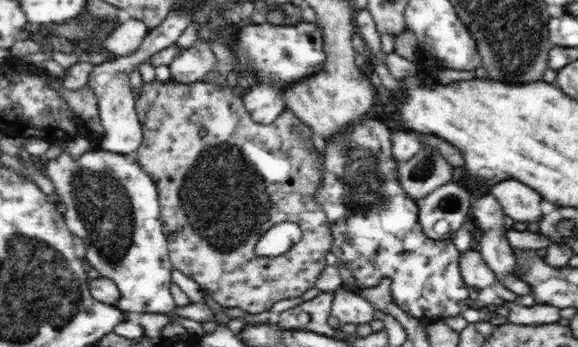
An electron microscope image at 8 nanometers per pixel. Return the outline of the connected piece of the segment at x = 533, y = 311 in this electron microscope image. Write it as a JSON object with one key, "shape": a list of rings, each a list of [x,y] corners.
{"shape":[[[499,302],[508,316],[509,323],[521,326],[539,326],[556,323],[560,320],[560,310],[553,305],[523,307],[516,302]]]}

